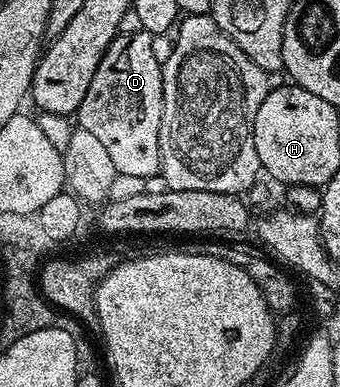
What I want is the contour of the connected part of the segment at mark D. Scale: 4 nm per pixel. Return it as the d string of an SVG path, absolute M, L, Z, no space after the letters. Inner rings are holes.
M142 30L117 35L103 54L91 86L87 86L87 98L83 98L75 113L79 128L100 141L117 172L141 177L161 171L159 126L163 114L163 64L159 56L157 60L153 42L154 37Z

